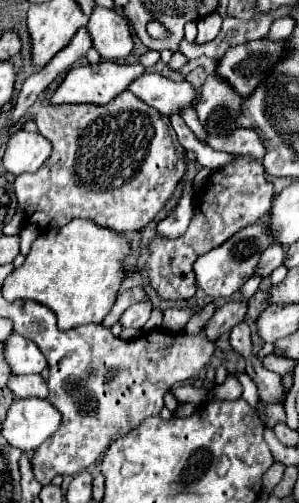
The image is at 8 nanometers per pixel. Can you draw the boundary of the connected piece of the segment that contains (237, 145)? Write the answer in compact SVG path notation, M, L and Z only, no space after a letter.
M238 129L230 139L216 139L208 137L208 145L216 151L226 151L226 153L238 153L238 155L250 155L256 161L262 161L266 155L266 145L258 131L254 129Z

